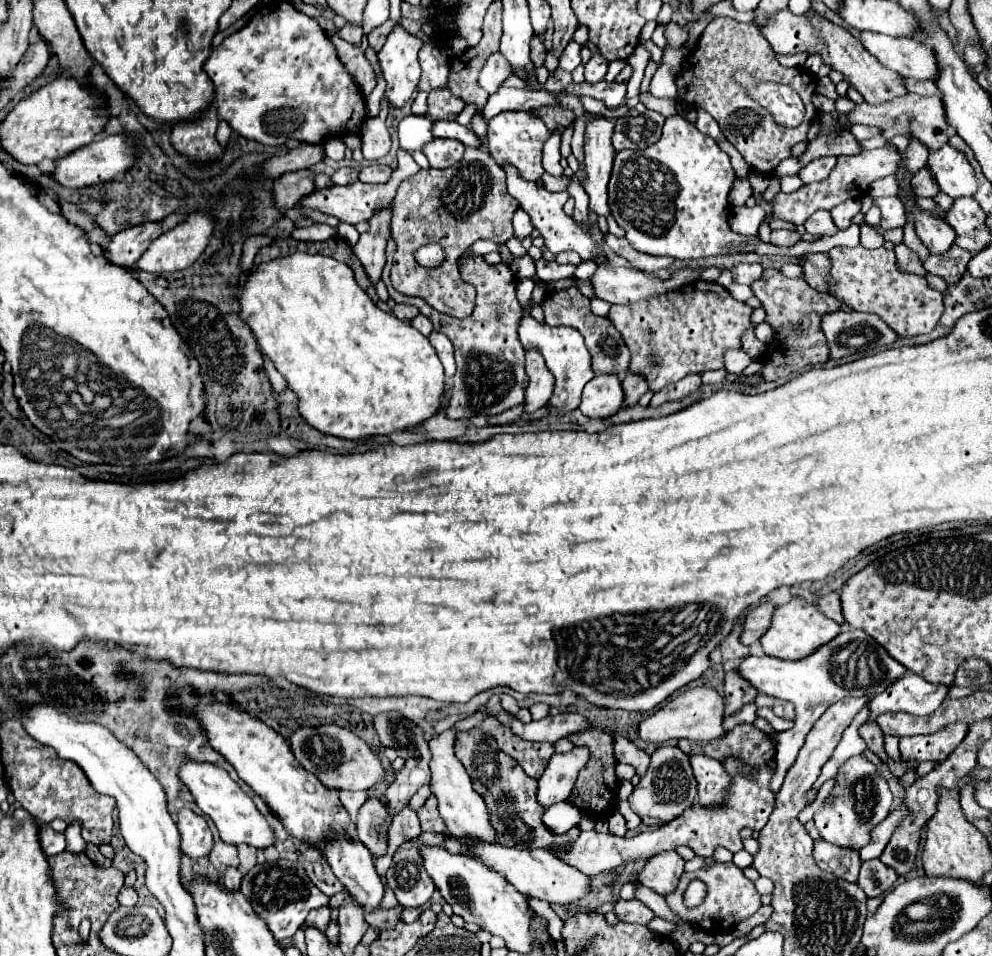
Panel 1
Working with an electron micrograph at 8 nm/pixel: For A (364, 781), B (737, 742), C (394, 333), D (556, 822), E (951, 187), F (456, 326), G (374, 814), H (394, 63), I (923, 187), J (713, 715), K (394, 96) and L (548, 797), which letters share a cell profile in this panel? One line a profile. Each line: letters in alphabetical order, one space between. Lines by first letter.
A
B
C
D
E
F
G
H K
I
J
L

